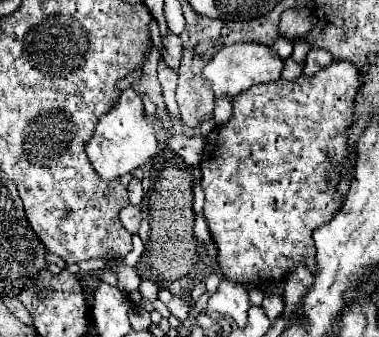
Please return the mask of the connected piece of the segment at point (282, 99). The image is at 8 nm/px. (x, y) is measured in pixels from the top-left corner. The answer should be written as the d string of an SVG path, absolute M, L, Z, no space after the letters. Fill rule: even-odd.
M340 61L340 63L332 63L324 69L320 69L314 77L298 77L294 81L286 81L286 79L278 79L272 83L264 83L264 85L256 85L254 89L248 89L246 93L240 93L234 99L234 113L232 119L222 125L216 127L214 131L210 131L210 135L206 137L206 147L204 147L204 155L202 155L202 163L200 163L200 171L202 171L202 189L206 195L206 205L204 205L204 217L208 221L210 227L210 235L218 247L218 261L226 273L226 277L234 279L234 281L242 281L242 283L268 283L268 281L282 281L288 277L286 271L292 271L302 259L306 261L306 265L314 271L314 241L312 241L312 231L324 223L328 223L338 209L342 207L342 197L336 191L336 187L328 187L326 183L326 173L332 171L336 175L342 175L346 171L346 161L348 161L348 143L346 143L346 129L354 123L354 97L360 89L360 73L358 69L354 69L354 65L350 65L348 61Z

